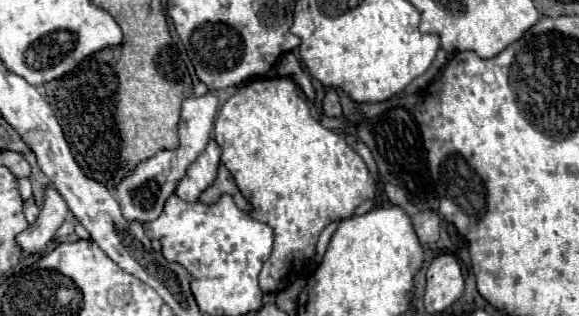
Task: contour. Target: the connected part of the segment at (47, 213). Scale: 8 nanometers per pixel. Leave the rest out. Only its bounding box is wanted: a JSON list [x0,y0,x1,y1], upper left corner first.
[17,183,69,253]

